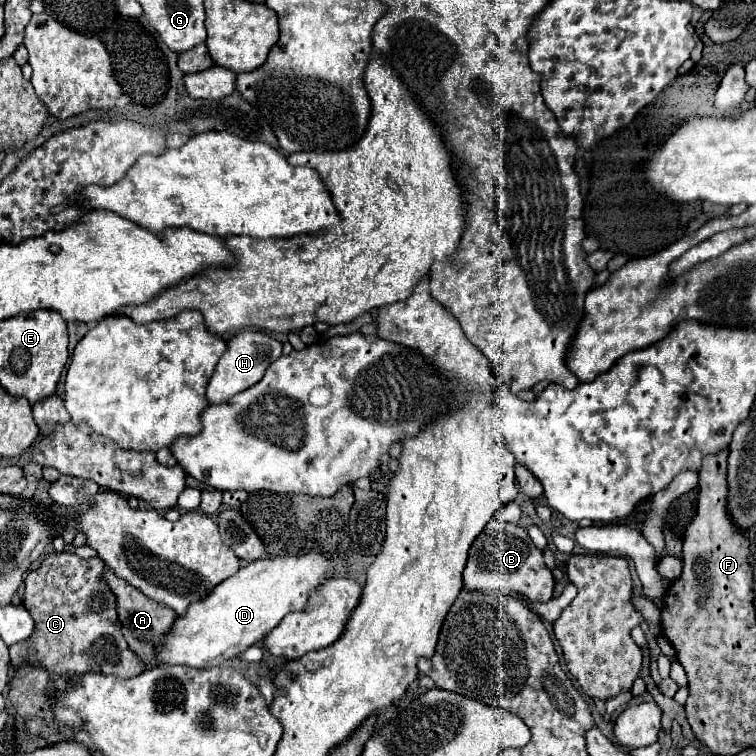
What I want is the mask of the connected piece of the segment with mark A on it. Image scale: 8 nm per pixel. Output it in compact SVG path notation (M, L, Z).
M105 567L105 573L103 573L103 579L107 581L109 589L113 591L115 599L117 599L117 613L119 613L119 621L121 621L121 631L131 647L131 651L139 653L147 663L153 665L153 643L161 641L161 637L167 633L167 629L173 625L173 617L175 617L175 611L169 609L167 605L163 603L157 603L149 597L145 597L139 589L131 587L125 579L119 579L111 569Z

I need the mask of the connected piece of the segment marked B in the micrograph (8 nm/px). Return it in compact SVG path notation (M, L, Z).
M493 517L485 529L477 535L469 549L469 559L463 571L465 589L471 591L499 591L499 593L521 593L531 601L549 601L555 591L555 577L545 565L543 551L533 545L527 529L517 523L501 521Z

